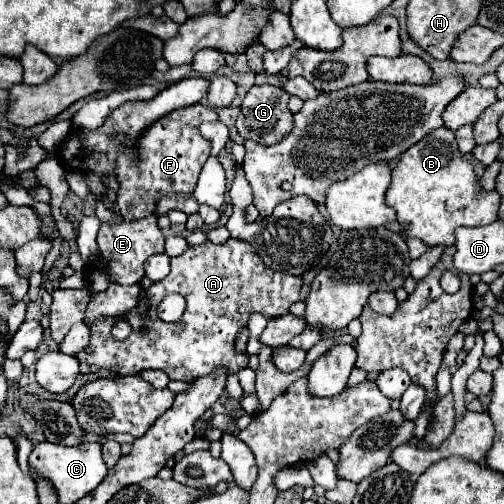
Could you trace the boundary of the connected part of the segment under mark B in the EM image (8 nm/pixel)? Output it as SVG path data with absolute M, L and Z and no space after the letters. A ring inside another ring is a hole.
M443 126L401 156L391 170L385 202L395 208L397 222L407 238L419 238L427 246L451 246L455 244L455 228L491 224L497 220L499 192L481 190L477 180L483 172L485 168L475 158L459 152L455 134Z

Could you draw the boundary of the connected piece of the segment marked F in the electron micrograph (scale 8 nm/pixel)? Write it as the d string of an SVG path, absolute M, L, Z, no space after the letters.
M193 104L171 112L143 130L135 144L135 158L119 156L115 162L115 174L119 180L117 212L125 220L137 220L153 214L155 202L163 194L191 196L199 178L199 172L211 152L211 144L199 134L199 124L217 120L217 112L205 104Z

